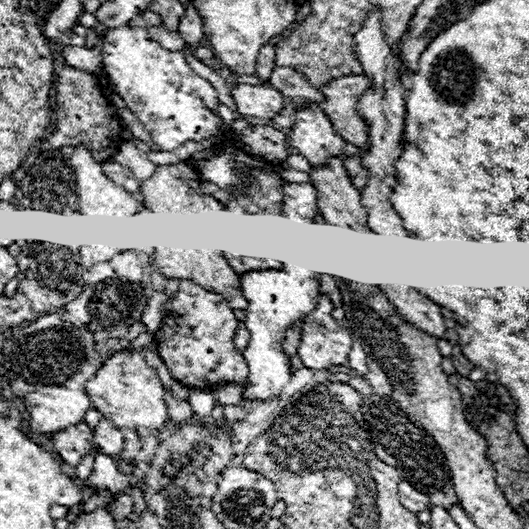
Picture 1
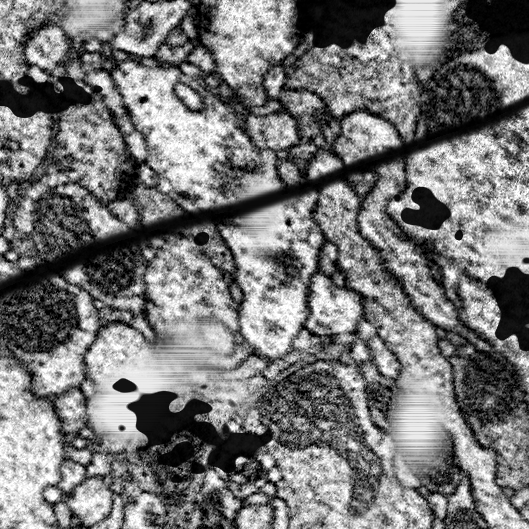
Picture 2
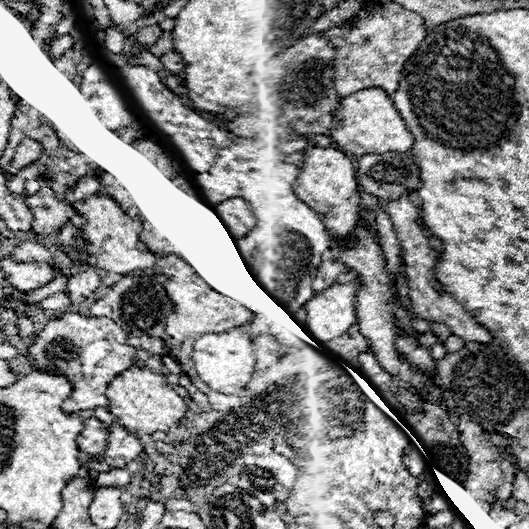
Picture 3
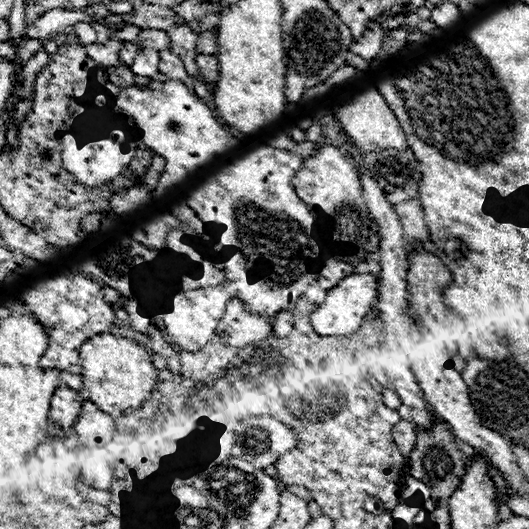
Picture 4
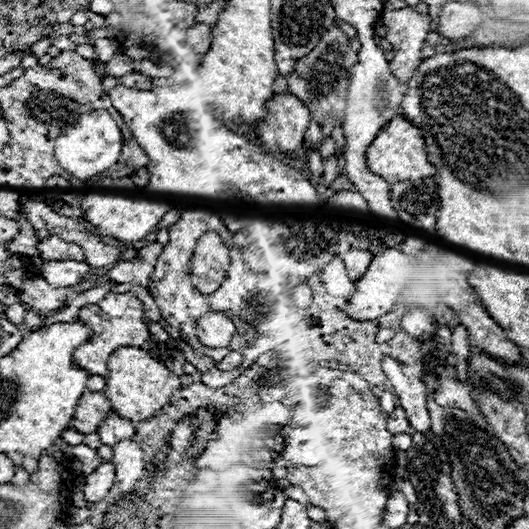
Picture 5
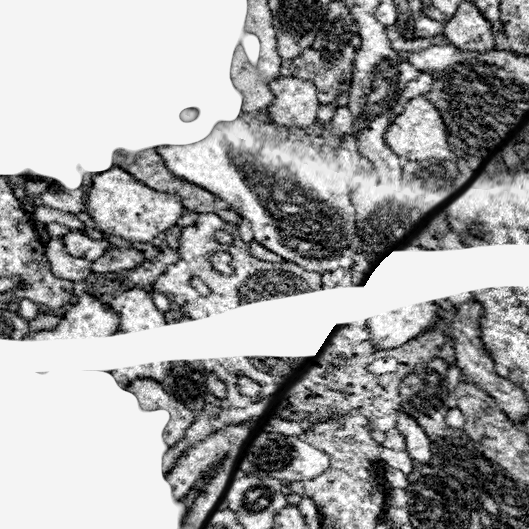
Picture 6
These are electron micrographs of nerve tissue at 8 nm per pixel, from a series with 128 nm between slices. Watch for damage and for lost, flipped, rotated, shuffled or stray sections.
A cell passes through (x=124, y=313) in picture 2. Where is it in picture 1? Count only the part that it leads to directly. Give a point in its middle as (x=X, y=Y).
(x=109, y=348)

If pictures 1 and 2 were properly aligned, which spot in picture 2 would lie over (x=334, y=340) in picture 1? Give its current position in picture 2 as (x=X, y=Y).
(x=329, y=309)

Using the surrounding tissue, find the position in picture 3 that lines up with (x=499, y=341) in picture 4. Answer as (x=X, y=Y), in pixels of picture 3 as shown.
(x=486, y=334)

